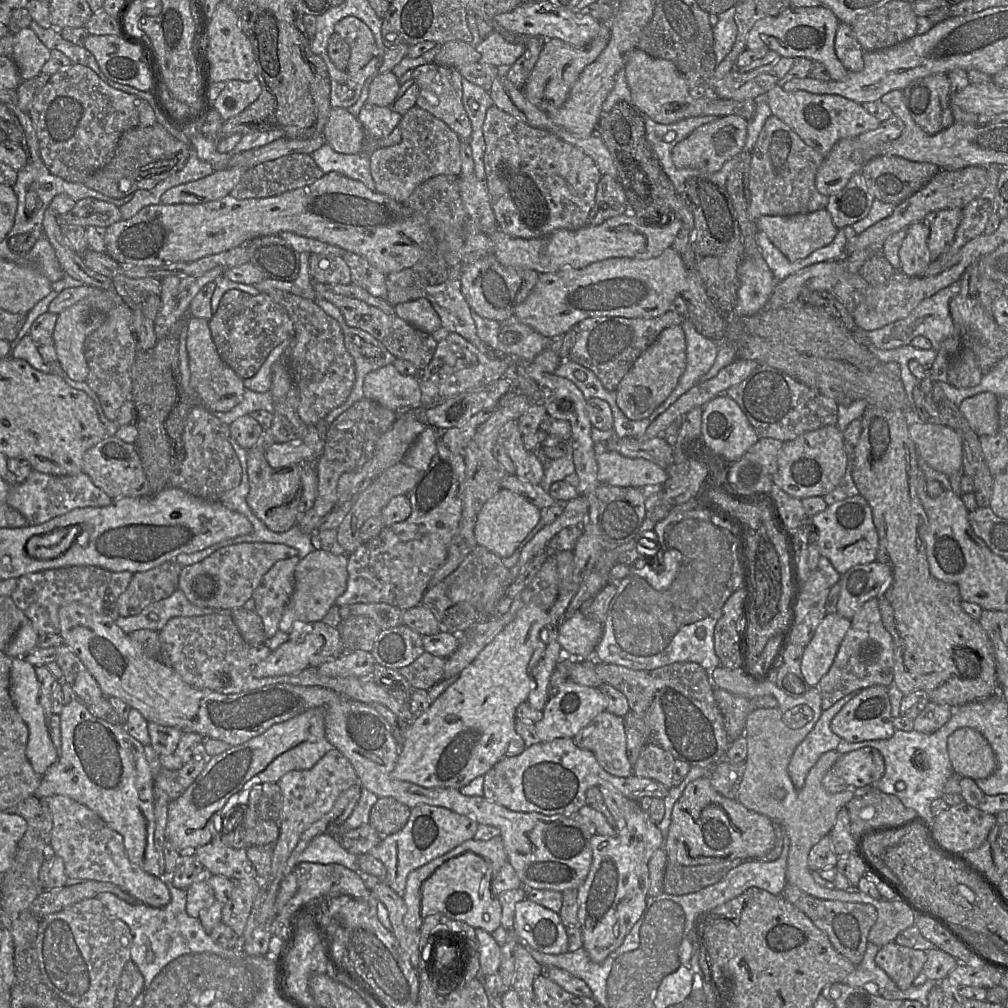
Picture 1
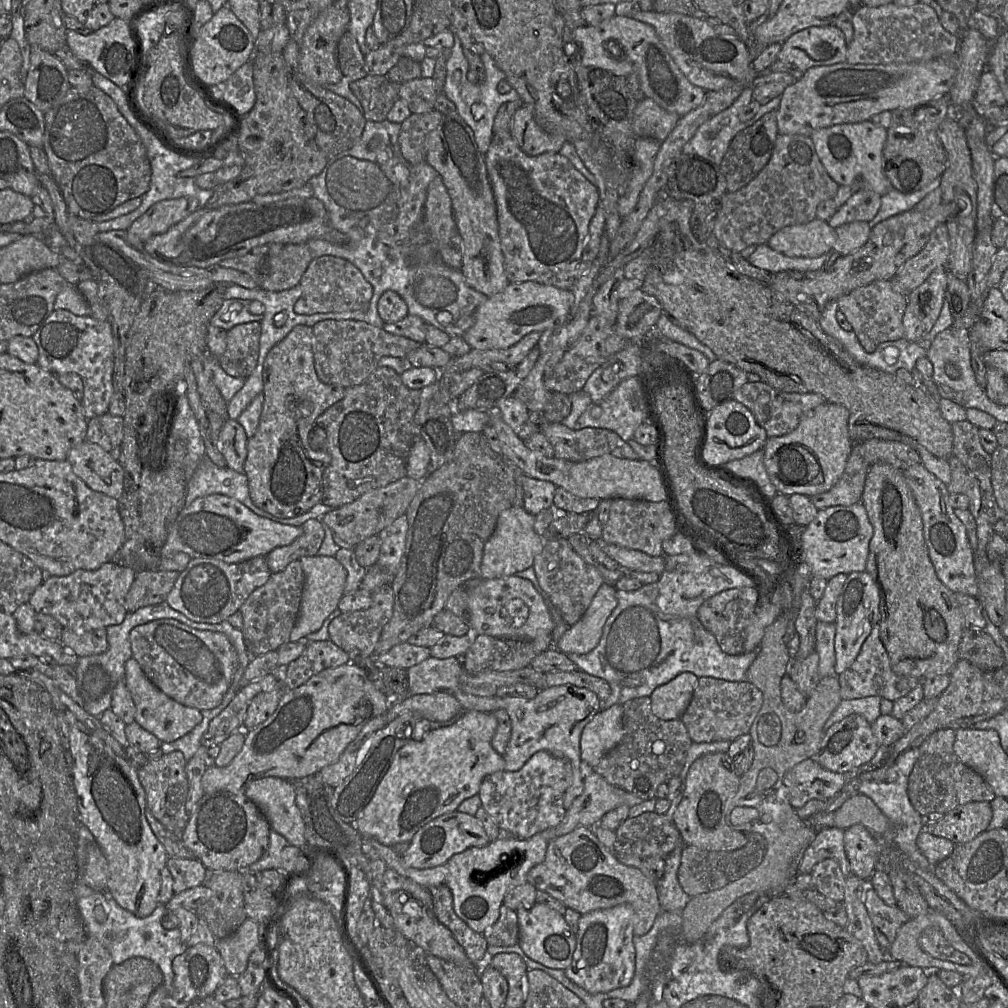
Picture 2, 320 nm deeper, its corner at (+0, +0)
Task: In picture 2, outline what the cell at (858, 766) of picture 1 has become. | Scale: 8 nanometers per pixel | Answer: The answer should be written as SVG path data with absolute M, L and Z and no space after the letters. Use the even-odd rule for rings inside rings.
M809 758L789 769L783 777L783 783L788 790L788 800L796 810L812 799L827 801L856 775L857 772L828 770Z

